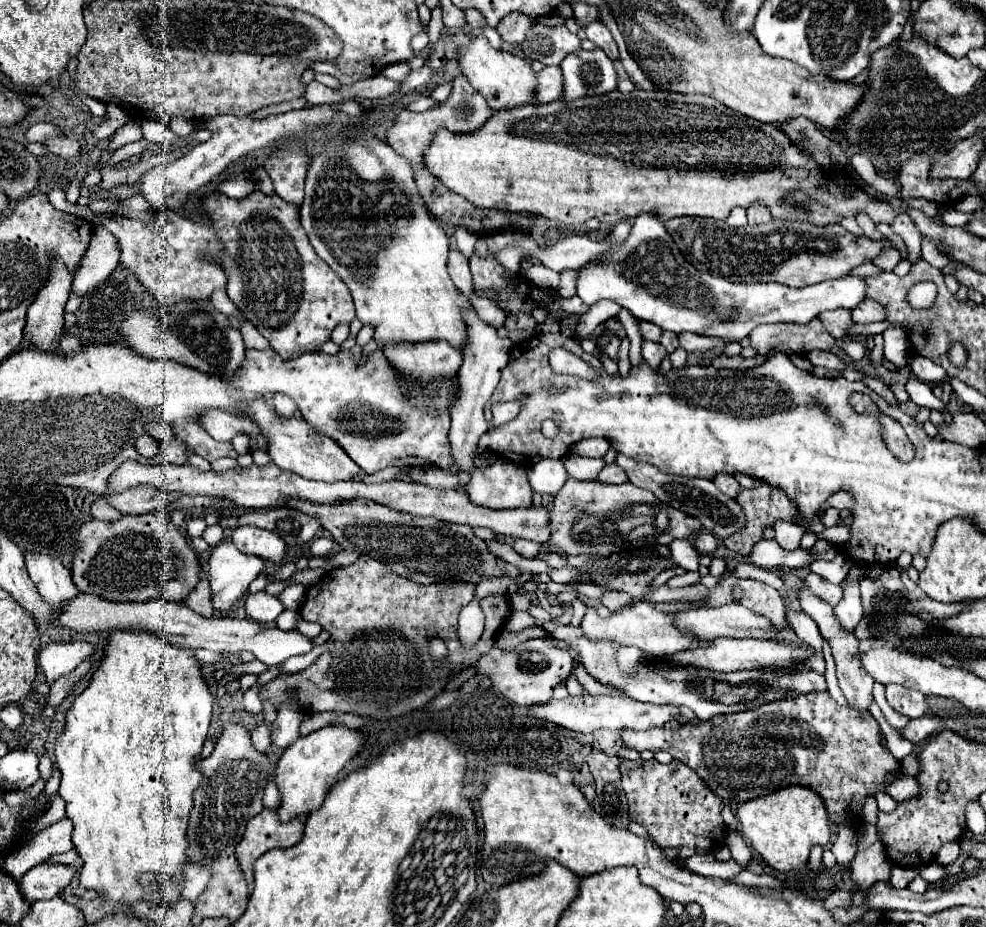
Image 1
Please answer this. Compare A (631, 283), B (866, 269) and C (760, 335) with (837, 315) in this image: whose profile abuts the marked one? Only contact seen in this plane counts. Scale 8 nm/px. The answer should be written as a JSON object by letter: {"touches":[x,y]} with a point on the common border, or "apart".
{"A":{"touches":[832,309]},"B":"apart","C":{"touches":[827,330]}}

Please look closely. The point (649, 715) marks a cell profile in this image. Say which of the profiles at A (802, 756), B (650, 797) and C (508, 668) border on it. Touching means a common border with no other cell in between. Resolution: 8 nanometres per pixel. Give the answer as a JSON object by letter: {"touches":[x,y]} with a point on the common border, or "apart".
{"A":{"touches":[640,730]},"B":"apart","C":{"touches":[539,703]}}

